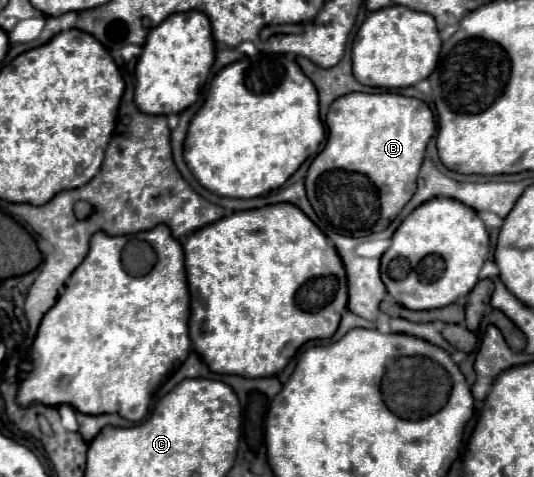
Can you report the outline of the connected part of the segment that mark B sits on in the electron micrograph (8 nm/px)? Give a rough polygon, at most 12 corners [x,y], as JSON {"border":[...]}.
{"border":[[424,100],[330,104],[306,194],[344,236],[386,230],[436,130]]}

